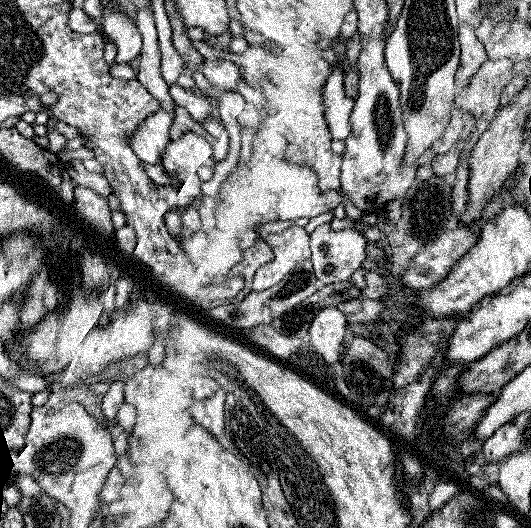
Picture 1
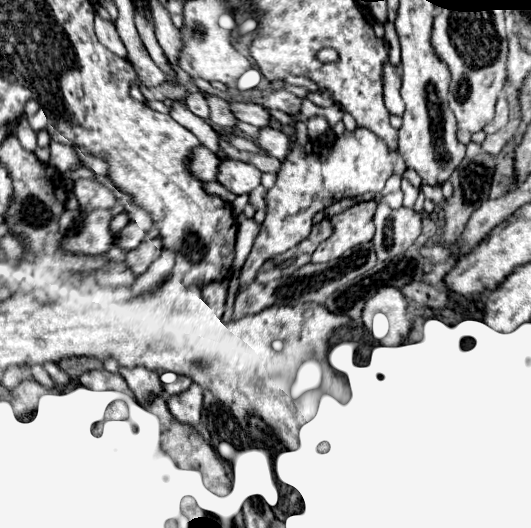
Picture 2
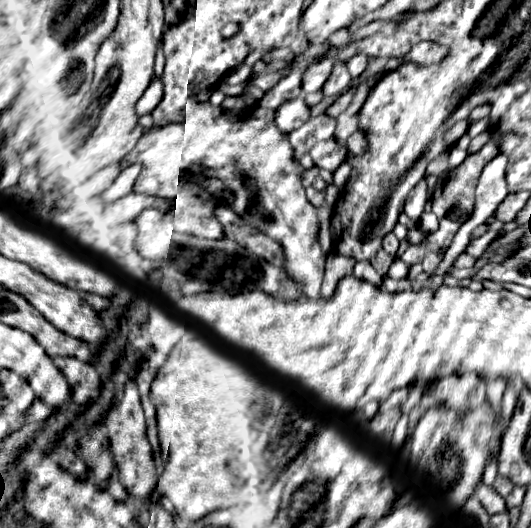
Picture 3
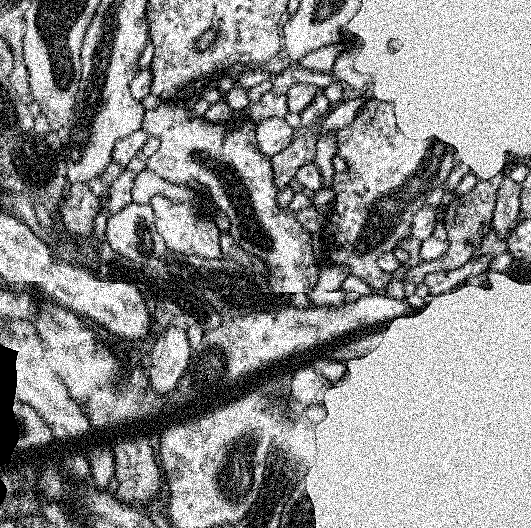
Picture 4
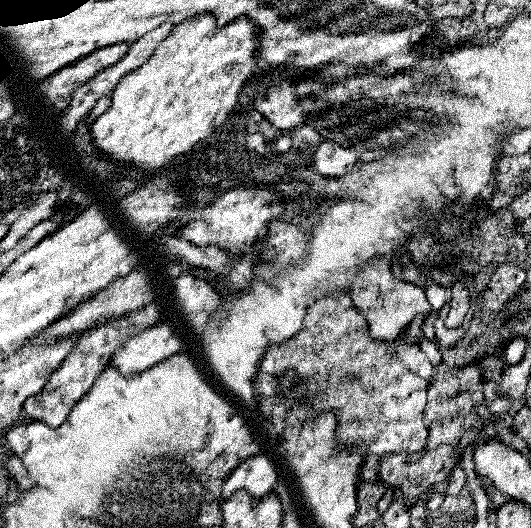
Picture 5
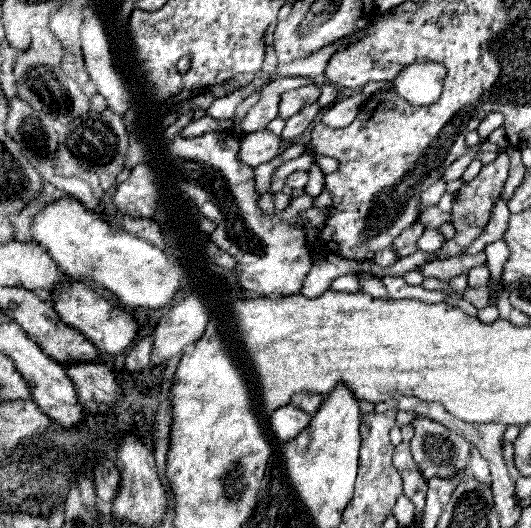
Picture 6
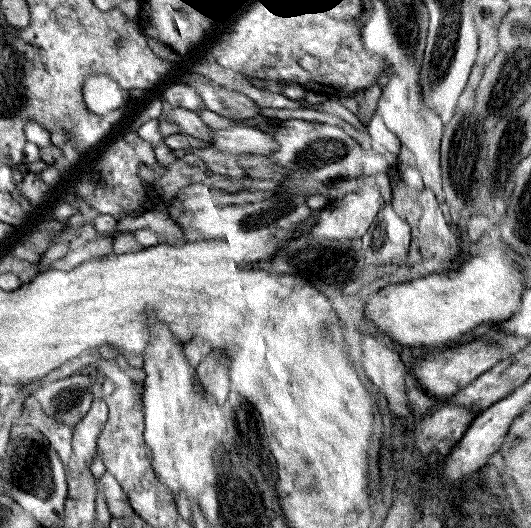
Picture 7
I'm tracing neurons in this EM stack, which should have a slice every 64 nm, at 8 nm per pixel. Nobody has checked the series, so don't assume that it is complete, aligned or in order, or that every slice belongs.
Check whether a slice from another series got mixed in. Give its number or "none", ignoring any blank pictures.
5

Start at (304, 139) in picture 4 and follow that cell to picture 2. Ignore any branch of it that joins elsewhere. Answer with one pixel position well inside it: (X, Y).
(264, 163)

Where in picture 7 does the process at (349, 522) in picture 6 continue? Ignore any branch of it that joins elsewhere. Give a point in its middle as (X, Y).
(123, 452)

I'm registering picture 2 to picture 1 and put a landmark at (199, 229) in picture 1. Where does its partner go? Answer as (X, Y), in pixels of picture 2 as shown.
(257, 212)

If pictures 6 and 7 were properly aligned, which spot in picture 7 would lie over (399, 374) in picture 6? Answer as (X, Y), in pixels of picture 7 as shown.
(101, 332)

